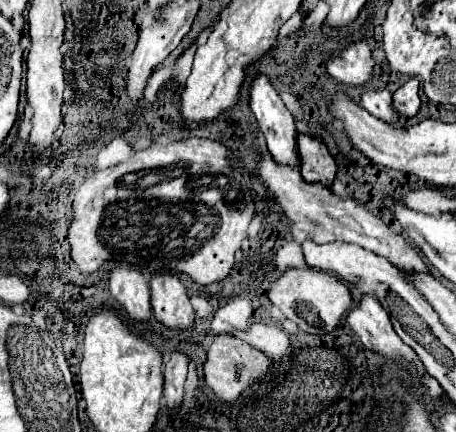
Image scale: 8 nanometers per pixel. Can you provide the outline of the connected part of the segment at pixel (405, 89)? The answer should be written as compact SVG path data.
M409 79L405 85L401 85L397 89L397 93L393 93L393 105L395 109L403 115L403 117L413 117L417 115L419 107L421 107L421 99L419 99L419 87L421 83L417 79Z

